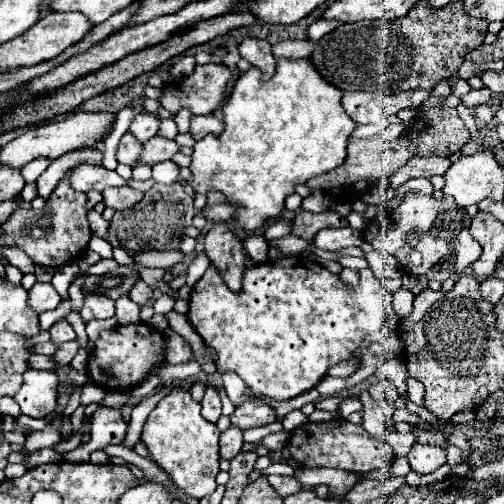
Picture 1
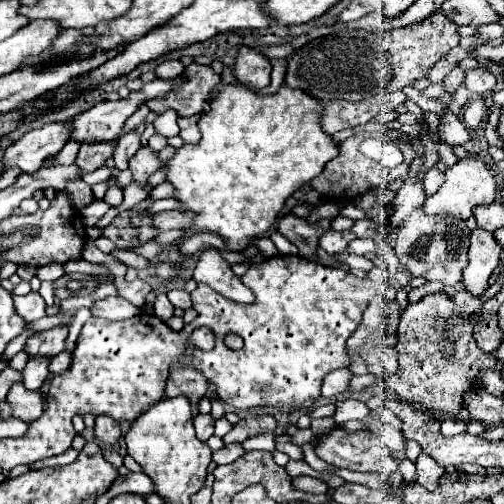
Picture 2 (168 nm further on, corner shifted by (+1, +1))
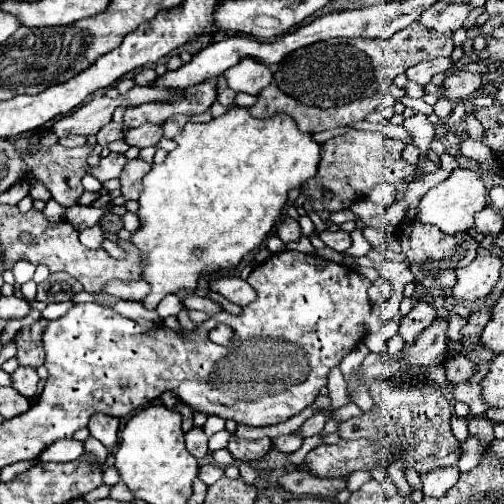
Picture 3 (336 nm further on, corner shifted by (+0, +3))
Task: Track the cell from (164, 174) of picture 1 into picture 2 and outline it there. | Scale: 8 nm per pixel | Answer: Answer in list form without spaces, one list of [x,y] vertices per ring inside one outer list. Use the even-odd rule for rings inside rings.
[[[132,182],[123,190],[123,201],[118,206],[119,211],[121,212],[133,208],[145,200],[150,192],[151,188],[147,187],[147,185],[140,186]]]

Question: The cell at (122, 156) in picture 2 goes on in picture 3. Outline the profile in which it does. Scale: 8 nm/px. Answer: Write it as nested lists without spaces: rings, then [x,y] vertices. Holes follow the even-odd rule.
[[[110,153],[108,157],[104,157],[104,159],[100,161],[100,167],[96,167],[96,169],[88,167],[88,171],[90,171],[94,177],[98,177],[100,181],[108,181],[108,179],[118,177],[120,171],[124,169],[124,165],[126,165],[124,153]]]

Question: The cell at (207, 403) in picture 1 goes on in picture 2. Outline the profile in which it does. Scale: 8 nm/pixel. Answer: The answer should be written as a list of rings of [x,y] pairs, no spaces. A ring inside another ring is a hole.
[[[197,415],[195,417],[195,431],[197,431],[197,437],[199,437],[199,441],[207,441],[211,435],[213,435],[213,417],[211,415]]]

